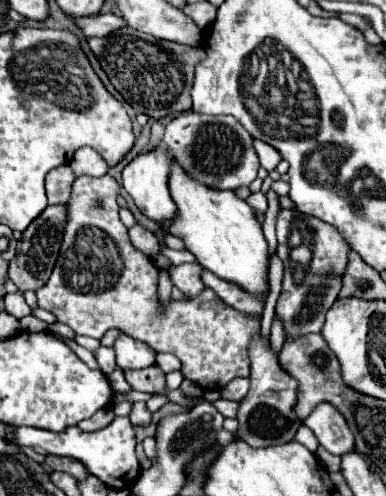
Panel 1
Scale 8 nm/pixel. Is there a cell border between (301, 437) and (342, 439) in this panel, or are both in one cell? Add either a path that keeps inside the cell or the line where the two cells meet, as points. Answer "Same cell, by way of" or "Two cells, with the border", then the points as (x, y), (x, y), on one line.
Two cells, with the border (303, 424), (306, 425), (307, 428), (310, 428), (311, 432), (314, 432), (316, 439), (318, 439), (319, 441), (319, 445)

